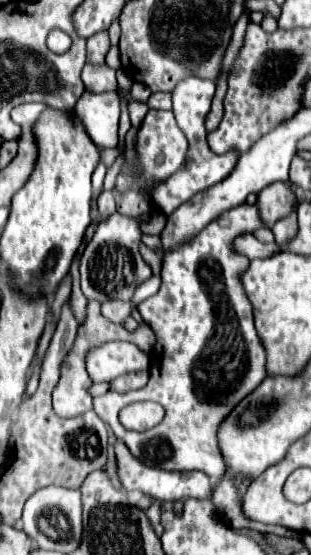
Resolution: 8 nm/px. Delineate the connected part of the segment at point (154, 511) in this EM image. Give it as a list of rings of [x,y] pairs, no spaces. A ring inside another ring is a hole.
[[[153,502],[153,504],[151,504],[151,506],[147,509],[147,516],[149,516],[151,524],[155,526],[155,532],[157,532],[157,536],[161,536],[163,534],[160,508],[161,512],[163,512],[163,508],[165,508],[165,502]]]

